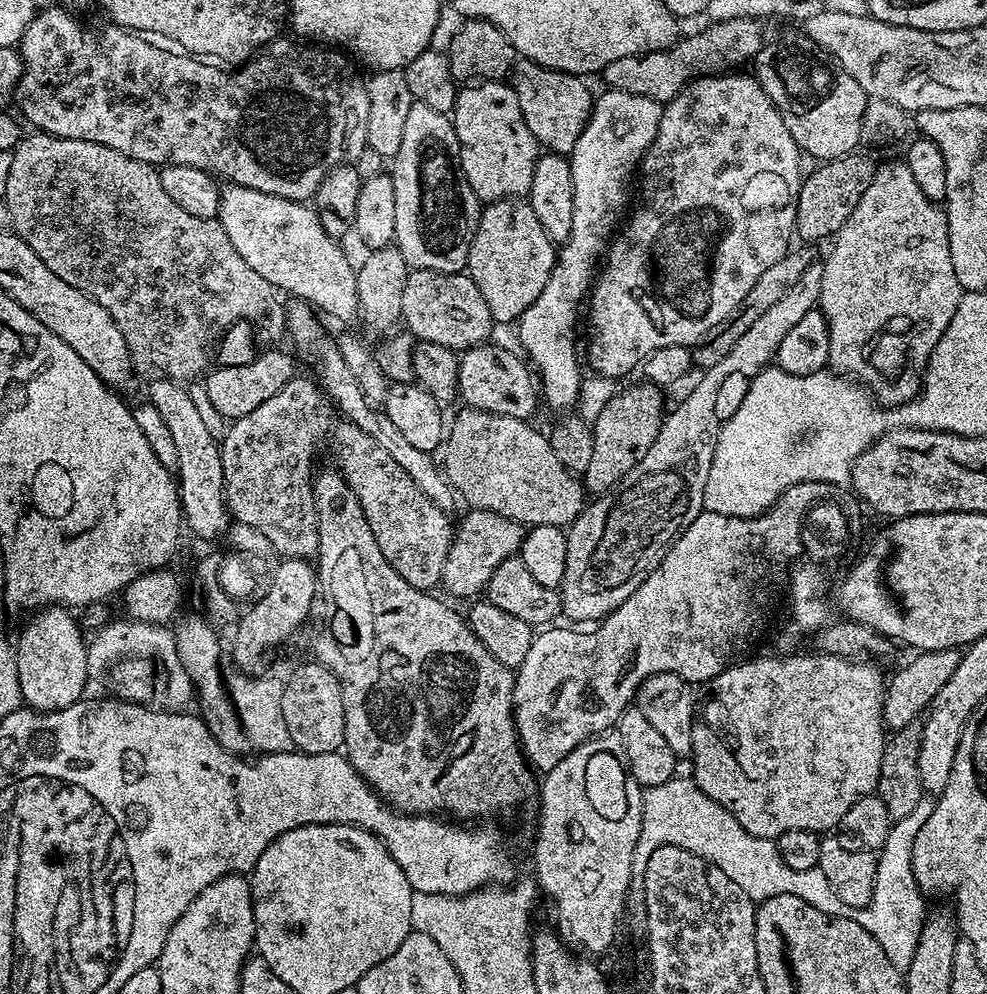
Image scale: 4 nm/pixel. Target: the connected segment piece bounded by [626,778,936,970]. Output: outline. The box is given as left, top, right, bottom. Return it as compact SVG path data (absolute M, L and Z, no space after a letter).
M692 778L673 779L662 786L643 789L642 830L638 834L638 846L634 846L634 862L632 863L632 881L628 887L628 903L626 916L630 921L645 919L644 914L644 871L646 862L654 850L671 842L682 850L690 850L695 856L701 856L706 862L718 866L726 878L738 882L742 890L754 901L769 900L778 894L794 894L794 898L802 898L810 902L818 910L828 912L831 916L841 916L856 920L862 930L874 937L886 950L886 958L896 968L906 970L910 962L914 962L914 950L918 950L918 938L926 919L924 912L925 893L920 891L912 855L914 854L914 838L918 838L918 830L926 826L926 818L934 810L936 800L926 794L902 819L895 821L894 842L889 842L882 849L882 895L878 902L867 908L851 908L830 890L830 882L826 882L826 874L819 868L810 870L790 870L776 849L775 839L756 837L745 830L734 816L727 812L716 801L712 801L702 789L697 788Z

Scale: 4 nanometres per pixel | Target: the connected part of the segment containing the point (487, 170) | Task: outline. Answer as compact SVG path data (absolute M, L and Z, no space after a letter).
M485 80L461 87L450 119L460 143L464 177L478 199L491 202L527 197L530 182L534 182L538 145L522 118L522 106L518 106L518 94L511 83Z

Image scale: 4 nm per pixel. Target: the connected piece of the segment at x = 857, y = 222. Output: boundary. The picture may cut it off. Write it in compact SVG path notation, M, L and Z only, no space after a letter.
M892 160L876 169L862 202L846 218L831 241L832 249L822 260L822 294L818 309L829 328L831 371L859 382L881 405L909 404L922 391L924 372L934 346L946 334L962 289L950 256L947 214L937 201L926 198L907 163Z

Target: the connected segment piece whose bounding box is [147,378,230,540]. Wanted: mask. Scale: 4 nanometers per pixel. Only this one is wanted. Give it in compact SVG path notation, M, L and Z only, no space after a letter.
M156 378L148 388L147 399L158 408L166 422L167 429L174 437L175 449L178 450L178 491L182 520L196 536L204 540L212 540L215 536L223 537L230 527L230 513L224 503L224 475L222 474L222 458L217 437L202 422L198 415L198 406L192 401L193 393L187 392L183 383L167 378Z

